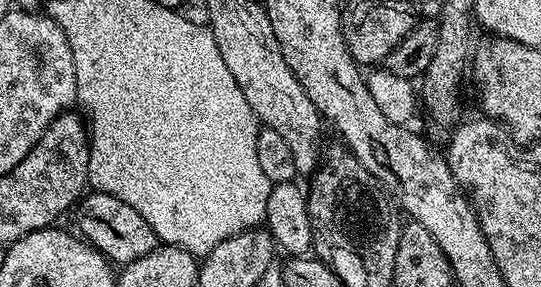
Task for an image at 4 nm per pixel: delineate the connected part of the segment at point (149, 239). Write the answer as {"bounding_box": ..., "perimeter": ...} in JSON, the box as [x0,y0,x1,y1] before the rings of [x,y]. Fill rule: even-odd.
{"bounding_box":[74,191,158,264],"perimeter":[[[105,191],[85,194],[74,208],[75,215],[75,230],[113,264],[138,261],[138,257],[146,257],[146,253],[150,253],[158,245],[154,229],[150,229],[150,225],[142,221],[142,213],[138,213],[138,209],[130,209],[126,201],[118,201],[118,197],[107,195]]]}

